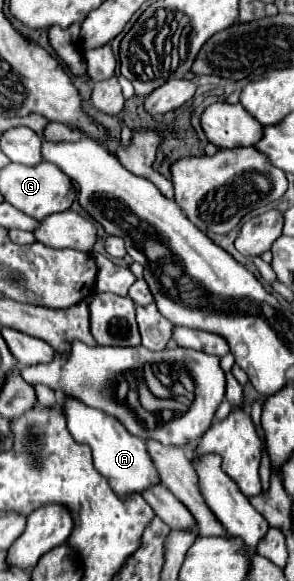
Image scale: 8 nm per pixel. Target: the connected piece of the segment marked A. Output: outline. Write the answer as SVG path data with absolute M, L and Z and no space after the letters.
M67 398L61 406L65 410L71 436L77 442L89 444L89 448L93 450L95 468L111 482L111 488L115 490L115 494L119 494L119 498L127 498L127 494L141 494L149 490L151 486L161 484L159 472L147 454L145 442L137 436L127 434L127 430L119 426L117 418L111 418L109 414L103 414L101 410L83 406L83 402L75 398Z

